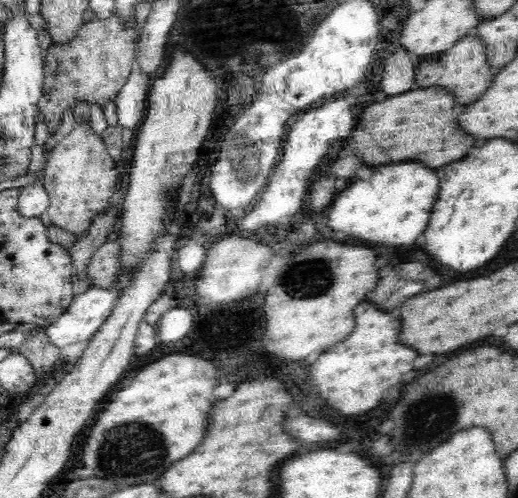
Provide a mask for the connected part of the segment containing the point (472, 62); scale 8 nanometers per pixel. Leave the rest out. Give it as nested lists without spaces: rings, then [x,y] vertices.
[[[475,33],[460,38],[449,50],[440,52],[434,59],[419,61],[416,72],[417,76],[414,73],[414,78],[417,78],[419,88],[443,88],[457,104],[471,104],[473,100],[477,100],[477,96],[480,97],[489,88],[490,82],[496,75],[491,71],[491,67],[486,66],[484,46]]]

